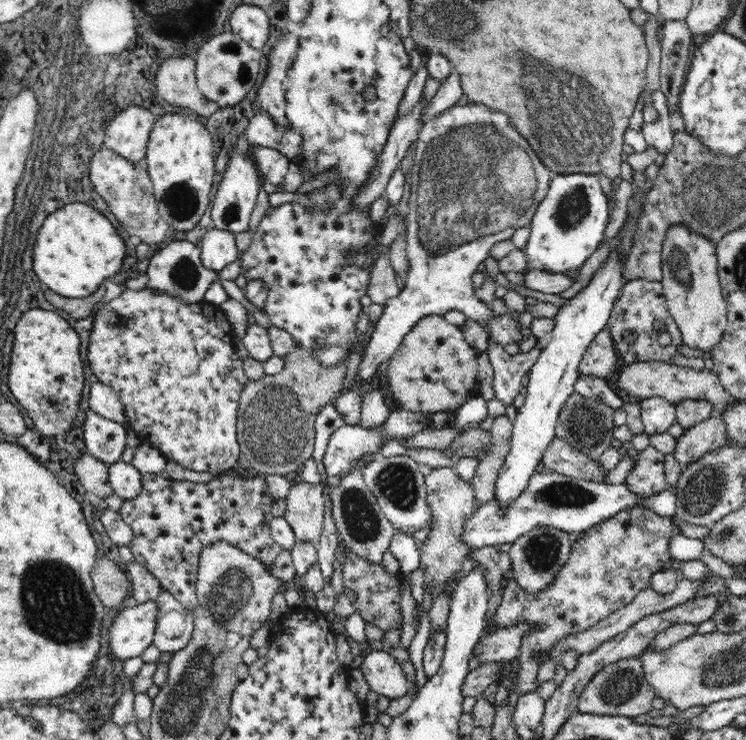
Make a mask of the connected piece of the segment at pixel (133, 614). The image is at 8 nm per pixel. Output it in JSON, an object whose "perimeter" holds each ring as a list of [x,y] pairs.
{"perimeter":[[[154,600],[120,610],[110,626],[108,646],[112,656],[122,662],[140,658],[144,650],[154,644],[158,612],[158,602]]]}

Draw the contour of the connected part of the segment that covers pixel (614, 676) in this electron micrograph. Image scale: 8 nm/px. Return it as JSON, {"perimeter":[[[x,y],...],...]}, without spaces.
{"perimeter":[[[638,658],[630,660],[620,660],[614,662],[606,668],[602,668],[590,684],[584,688],[580,696],[580,714],[596,714],[596,716],[628,716],[628,718],[638,718],[638,716],[648,716],[652,712],[652,702],[656,700],[654,690],[646,682],[644,676],[644,666]]]}

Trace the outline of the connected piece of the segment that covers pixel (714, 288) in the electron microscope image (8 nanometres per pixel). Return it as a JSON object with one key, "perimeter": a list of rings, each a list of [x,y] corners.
{"perimeter":[[[672,226],[662,246],[662,286],[670,316],[678,324],[686,346],[704,350],[706,356],[718,346],[728,326],[728,306],[718,278],[718,256],[714,242],[686,226]]]}

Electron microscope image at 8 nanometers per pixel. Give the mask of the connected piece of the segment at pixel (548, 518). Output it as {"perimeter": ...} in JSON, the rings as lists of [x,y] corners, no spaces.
{"perimeter":[[[544,470],[542,474],[540,472],[534,472],[526,484],[526,488],[522,490],[522,494],[512,502],[512,504],[506,504],[502,506],[498,502],[498,498],[492,498],[486,502],[484,508],[476,508],[472,518],[464,524],[464,534],[462,534],[462,544],[472,548],[472,550],[480,550],[484,546],[502,546],[506,542],[516,542],[520,536],[524,536],[526,532],[530,532],[532,528],[536,526],[554,526],[558,530],[564,530],[564,532],[586,532],[586,530],[592,530],[596,524],[608,520],[608,518],[614,518],[618,512],[622,510],[630,510],[632,506],[650,506],[650,510],[654,510],[654,514],[660,514],[664,518],[672,518],[676,514],[676,488],[670,488],[666,486],[660,494],[652,494],[652,496],[642,496],[642,494],[634,494],[628,490],[626,484],[618,484],[618,486],[610,486],[610,484],[600,484],[600,482],[588,482],[588,480],[578,480],[578,478],[570,478],[570,476],[564,476],[564,474],[558,474],[554,470]]]}

